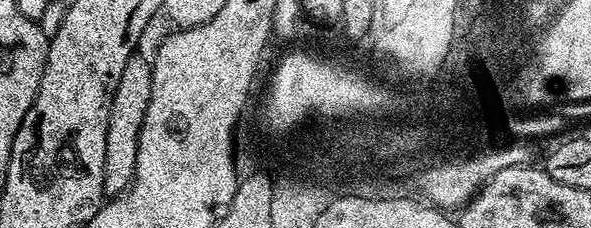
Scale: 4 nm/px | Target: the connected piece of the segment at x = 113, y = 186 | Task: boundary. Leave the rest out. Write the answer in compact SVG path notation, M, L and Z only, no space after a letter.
M140 55L132 56L124 65L124 72L117 83L109 109L104 153L104 195L108 197L121 196L129 189L138 162L138 137L140 127L143 126L144 115L147 114L148 103L151 101L153 69L147 58L144 60L140 57Z

